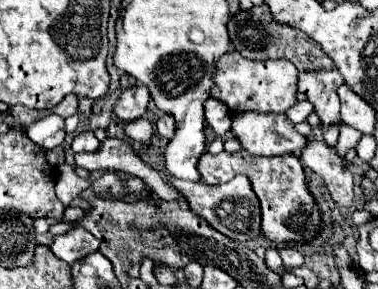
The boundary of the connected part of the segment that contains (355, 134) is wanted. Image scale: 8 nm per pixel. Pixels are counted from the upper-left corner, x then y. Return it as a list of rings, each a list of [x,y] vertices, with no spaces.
[[[343,124],[339,132],[341,132],[341,136],[339,136],[337,152],[345,156],[345,150],[347,150],[347,148],[357,146],[357,142],[359,142],[359,138],[361,138],[361,132],[359,132],[359,130],[353,130],[353,128],[351,128],[351,126],[347,126],[347,124]]]

